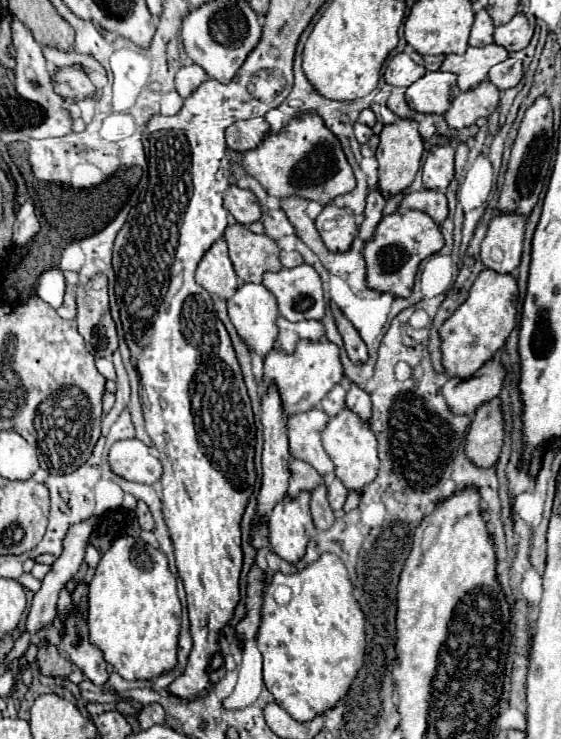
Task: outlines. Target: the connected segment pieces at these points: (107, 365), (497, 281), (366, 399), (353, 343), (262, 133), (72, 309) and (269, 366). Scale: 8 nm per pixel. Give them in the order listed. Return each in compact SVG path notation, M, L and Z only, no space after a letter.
M96 358L96 368L98 368L98 372L100 372L106 380L114 380L114 378L116 378L112 360L108 360L108 358Z
M484 268L474 280L466 302L442 324L442 358L448 376L470 378L496 350L500 350L516 326L518 282L512 274L498 274Z
M352 384L352 388L346 394L346 408L350 408L354 414L358 414L362 420L370 420L372 414L372 404L370 404L370 396L358 388L356 384Z
M330 304L332 308L332 314L336 318L336 326L338 326L338 332L344 340L344 348L346 348L346 354L348 358L354 362L354 364L364 364L368 360L368 350L366 350L366 344L362 342L362 338L358 336L356 328L350 324L350 320L346 320L346 316L342 316L342 312L338 312L338 306L336 304Z
M250 118L232 124L226 130L226 144L230 150L246 152L254 150L268 134L268 122L264 118Z
M66 292L64 304L58 308L58 316L66 318L66 320L72 320L76 316L76 300L74 300L72 292Z
M322 338L318 342L308 342L302 340L296 348L294 354L286 354L282 350L272 350L264 358L264 378L262 384L268 388L274 384L278 388L282 408L286 416L298 414L298 412L308 412L310 408L316 408L320 400L344 378L344 370L338 358L338 346L332 344L328 338Z

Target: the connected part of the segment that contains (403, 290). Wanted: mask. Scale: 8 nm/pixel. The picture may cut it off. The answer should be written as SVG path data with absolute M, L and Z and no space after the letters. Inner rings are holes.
M398 210L390 216L384 216L376 228L374 238L364 246L364 258L368 266L368 288L378 292L392 292L394 296L410 296L414 286L414 276L418 264L438 252L444 246L438 224L418 210Z

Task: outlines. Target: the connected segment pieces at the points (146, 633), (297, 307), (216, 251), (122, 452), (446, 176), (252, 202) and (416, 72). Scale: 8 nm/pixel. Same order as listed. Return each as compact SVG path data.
M140 538L114 540L88 584L90 644L102 650L104 660L126 680L150 680L172 670L176 666L180 610L176 576L170 572L166 556Z
M300 264L296 268L282 268L280 272L266 272L262 282L278 300L280 314L290 322L320 320L324 316L324 292L318 272Z
M224 238L214 242L212 248L204 254L196 270L196 282L204 290L208 290L210 294L218 294L220 298L230 298L238 290L240 280L228 258L228 246Z
M120 440L110 448L110 468L130 482L154 484L162 476L162 464L140 440Z
M432 146L422 166L422 184L428 190L446 190L454 178L454 148Z
M230 186L224 194L224 208L234 216L238 224L252 224L260 220L260 204L250 190L242 190L238 186Z
M404 50L388 62L386 72L384 72L384 80L386 80L386 84L408 88L424 74L426 74L424 58L414 50Z

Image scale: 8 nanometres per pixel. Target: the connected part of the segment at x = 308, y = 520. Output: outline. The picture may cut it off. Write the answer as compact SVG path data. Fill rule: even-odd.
M302 492L294 500L284 498L274 506L268 520L272 550L290 564L296 564L304 556L306 544L316 532L308 502L310 492Z

